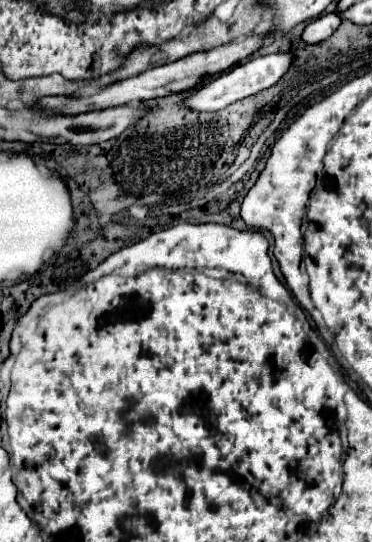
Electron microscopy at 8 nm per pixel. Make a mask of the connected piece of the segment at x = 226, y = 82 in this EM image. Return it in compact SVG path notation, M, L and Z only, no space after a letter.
M276 53L276 55L266 55L266 57L254 57L248 59L246 63L238 63L236 67L232 67L230 71L212 77L210 81L206 81L192 97L188 97L184 103L186 107L194 109L194 111L220 111L230 103L236 103L240 99L246 99L250 95L256 95L272 85L276 85L282 75L288 71L288 67L294 61L294 53Z

